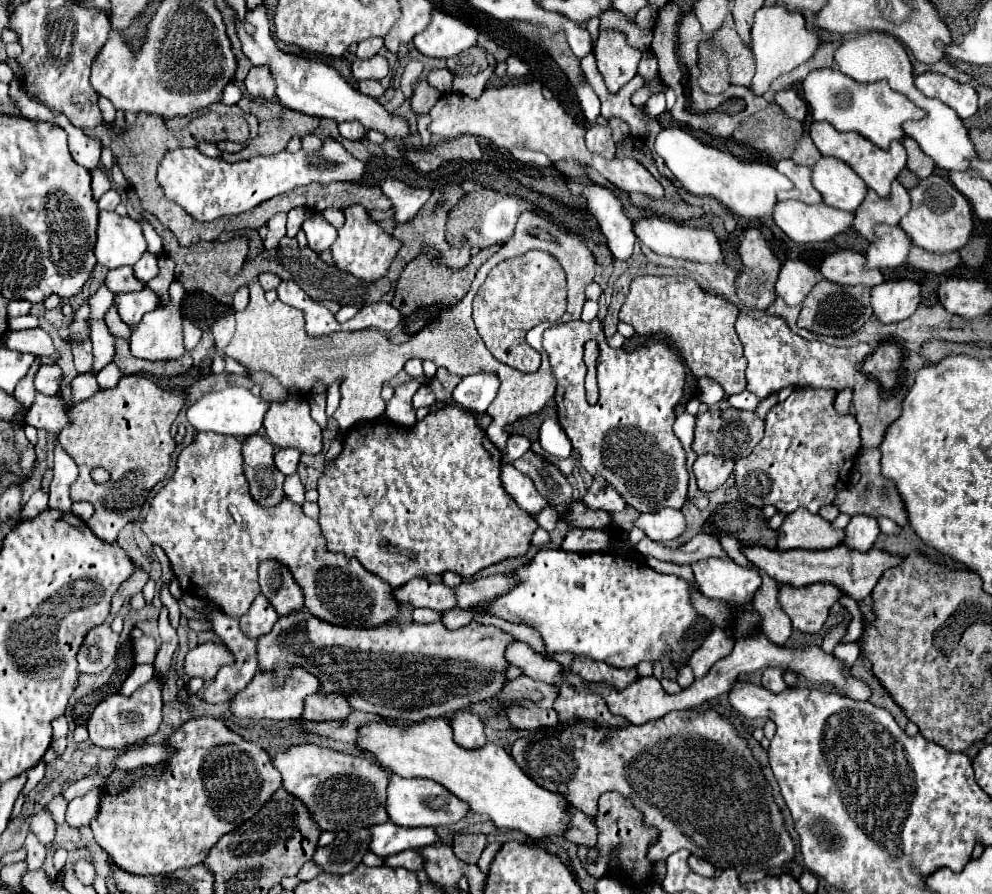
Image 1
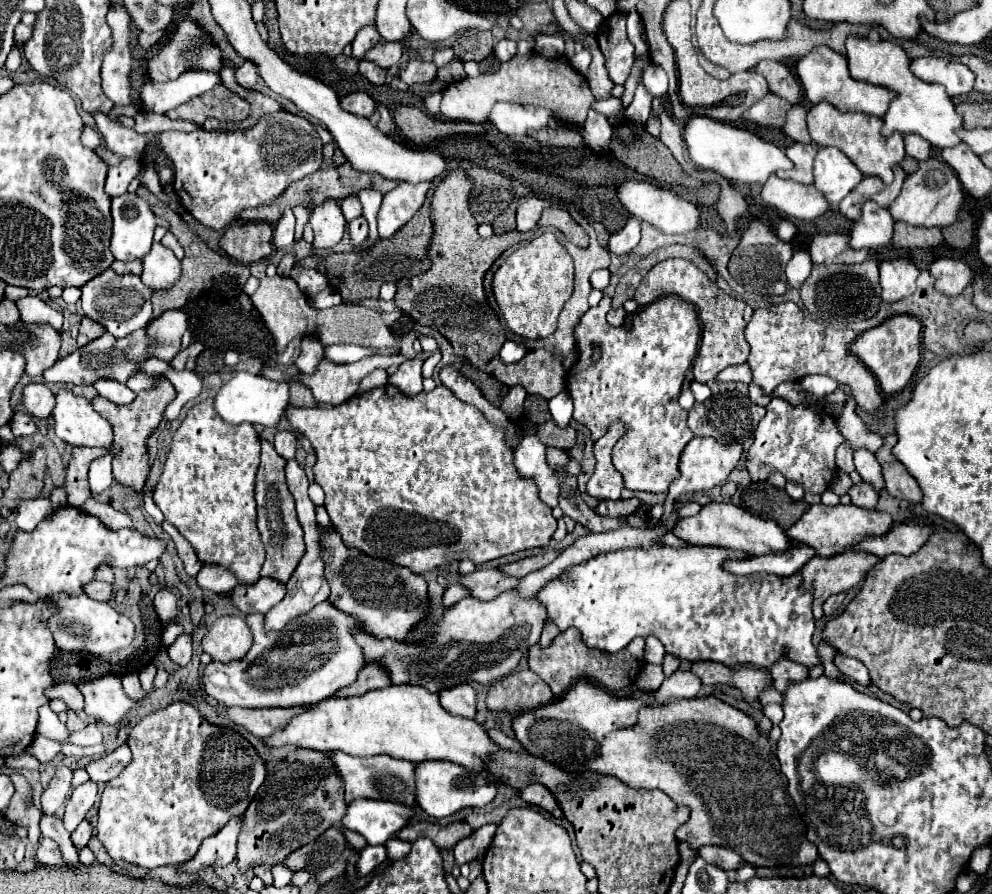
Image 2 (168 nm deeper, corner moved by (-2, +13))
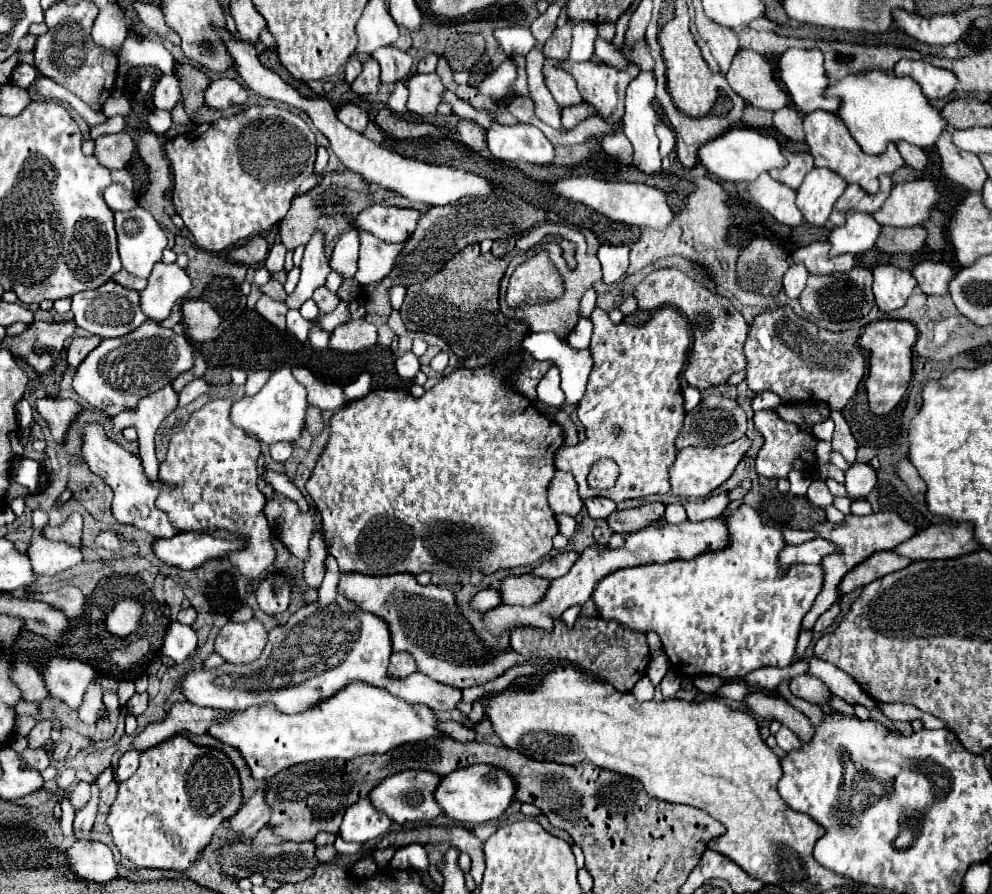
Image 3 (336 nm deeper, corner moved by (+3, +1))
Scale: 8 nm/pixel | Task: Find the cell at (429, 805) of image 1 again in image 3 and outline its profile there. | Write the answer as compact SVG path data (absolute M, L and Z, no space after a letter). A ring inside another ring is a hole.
M473 764L459 768L445 776L437 788L437 802L443 806L445 814L457 822L481 824L501 816L515 798L515 780L503 768L493 764Z

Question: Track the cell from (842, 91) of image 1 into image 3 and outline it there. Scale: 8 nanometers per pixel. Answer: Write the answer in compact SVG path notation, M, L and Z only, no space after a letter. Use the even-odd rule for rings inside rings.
M787 48L779 60L777 60L777 68L779 68L779 78L783 80L793 104L809 114L815 110L827 110L827 112L835 112L839 108L839 100L835 98L825 98L823 92L829 86L829 80L825 76L825 68L823 68L823 54L817 48L809 48L809 50L799 50L799 48Z

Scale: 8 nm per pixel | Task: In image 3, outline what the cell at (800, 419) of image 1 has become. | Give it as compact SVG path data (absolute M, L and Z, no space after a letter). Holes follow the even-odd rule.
M761 410L755 412L753 416L755 428L763 434L765 444L759 450L757 456L757 474L759 476L767 476L767 478L787 478L787 474L795 468L801 468L805 464L807 458L807 472L813 474L815 470L815 460L811 460L813 452L815 452L815 438L807 432L803 432L797 424L791 422L783 422L773 410Z

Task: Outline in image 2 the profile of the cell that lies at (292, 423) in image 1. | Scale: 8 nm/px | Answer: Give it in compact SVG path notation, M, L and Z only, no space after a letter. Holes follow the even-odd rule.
M438 384L432 392L420 392L418 396L410 396L410 398L400 394L396 388L384 386L384 388L372 390L362 396L352 396L348 402L338 404L330 410L320 408L320 406L314 406L314 408L286 406L284 416L294 430L298 430L306 440L310 440L310 444L316 452L318 460L314 466L314 480L322 486L322 490L326 494L324 506L328 510L332 524L340 532L344 544L354 546L372 558L380 558L380 560L394 562L398 566L406 566L414 574L424 574L442 564L450 564L452 560L472 560L474 564L484 564L488 560L494 560L494 558L500 558L506 554L514 554L514 552L520 552L526 548L536 548L536 546L544 548L556 530L556 518L552 516L552 510L548 506L544 506L544 502L538 498L538 490L536 490L536 486L532 486L532 480L520 480L520 476L512 464L514 454L508 450L508 446L504 442L504 432L494 428L492 424L488 424L488 420L482 416L482 412L478 408L458 400L452 394L452 390L448 390L444 384Z

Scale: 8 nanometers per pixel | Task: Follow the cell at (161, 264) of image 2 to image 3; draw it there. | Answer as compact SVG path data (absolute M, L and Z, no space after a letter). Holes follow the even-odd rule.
M155 264L147 288L139 294L141 310L151 320L163 322L165 318L169 318L175 302L187 296L191 286L191 278L177 264Z

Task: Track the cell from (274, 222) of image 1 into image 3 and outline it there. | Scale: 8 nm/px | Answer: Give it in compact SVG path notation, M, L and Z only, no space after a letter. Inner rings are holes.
M281 242L273 244L273 248L269 250L269 254L267 254L267 258L265 258L265 268L269 270L269 274L271 274L271 276L283 270L285 252L287 252L287 248L283 248L283 244L281 244Z

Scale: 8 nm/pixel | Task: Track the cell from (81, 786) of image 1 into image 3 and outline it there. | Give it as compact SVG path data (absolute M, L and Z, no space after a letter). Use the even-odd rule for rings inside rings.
M131 748L129 752L125 752L119 760L119 766L115 768L115 776L123 782L127 780L137 768L139 768L139 756L141 756L143 750L137 750L137 748Z

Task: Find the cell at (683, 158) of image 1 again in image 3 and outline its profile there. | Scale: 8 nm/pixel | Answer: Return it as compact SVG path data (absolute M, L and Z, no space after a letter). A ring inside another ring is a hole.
M735 126L719 138L703 144L699 148L699 160L711 174L729 182L751 182L761 172L769 172L771 168L783 168L787 164L787 158L781 154L779 142L773 136L765 136L759 130L747 126Z

